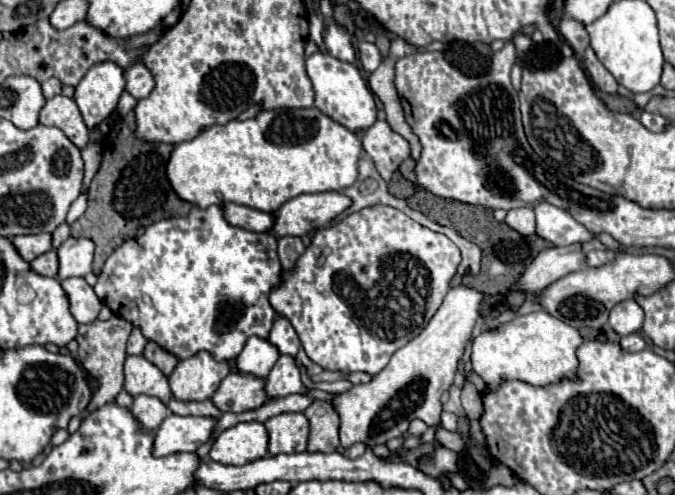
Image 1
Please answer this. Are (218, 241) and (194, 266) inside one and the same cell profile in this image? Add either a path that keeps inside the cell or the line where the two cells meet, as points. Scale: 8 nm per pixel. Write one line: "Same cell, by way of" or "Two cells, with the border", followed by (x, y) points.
Same cell, by way of (205, 252)

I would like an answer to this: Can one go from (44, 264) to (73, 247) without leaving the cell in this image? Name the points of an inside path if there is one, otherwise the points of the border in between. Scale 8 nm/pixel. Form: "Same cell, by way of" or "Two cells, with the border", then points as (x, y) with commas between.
Two cells, with the border (57, 249), (59, 258), (58, 279)

